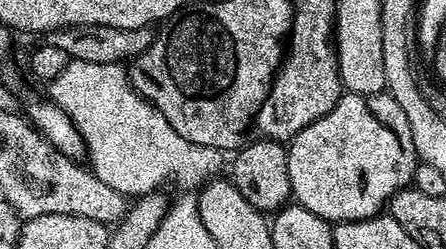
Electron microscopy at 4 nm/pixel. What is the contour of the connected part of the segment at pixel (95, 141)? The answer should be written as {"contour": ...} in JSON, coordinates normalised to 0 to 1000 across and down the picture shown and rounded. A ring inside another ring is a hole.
{"contour":[[[157,241],[152,277],[135,293],[108,337],[108,394],[123,414],[170,502],[179,550],[193,586],[191,635],[197,667],[233,743],[251,743],[251,759],[271,767],[285,791],[312,791],[330,771],[352,771],[381,715],[408,747],[408,759],[444,759],[487,719],[500,699],[502,610],[457,582],[439,582],[413,566],[377,486],[368,486],[368,454],[339,422],[318,378],[291,333],[285,273],[269,253],[217,253],[215,245]]]}

